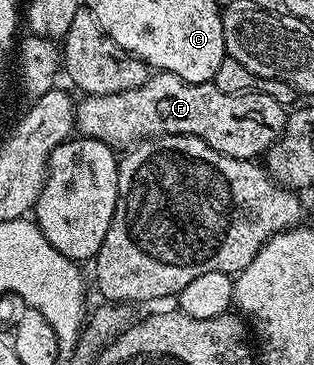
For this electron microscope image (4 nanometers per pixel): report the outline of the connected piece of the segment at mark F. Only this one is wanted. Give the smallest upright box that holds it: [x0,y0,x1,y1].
[76,72,287,160]

